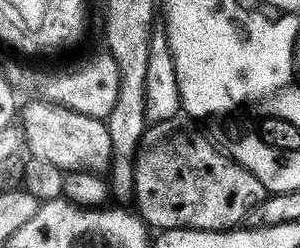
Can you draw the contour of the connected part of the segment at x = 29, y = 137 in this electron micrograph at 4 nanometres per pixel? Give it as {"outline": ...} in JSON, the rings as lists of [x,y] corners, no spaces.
{"outline":[[[36,100],[24,110],[22,107],[21,129],[26,149],[32,150],[30,153],[34,157],[57,164],[57,168],[61,168],[66,175],[77,172],[106,175],[115,159],[113,140],[109,137],[109,128],[104,119],[85,116],[57,102]]]}

